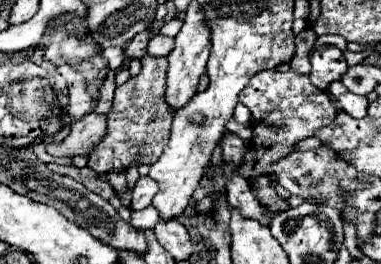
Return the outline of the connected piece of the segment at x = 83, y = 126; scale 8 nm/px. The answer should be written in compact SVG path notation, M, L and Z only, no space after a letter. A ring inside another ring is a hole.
M91 111L89 115L71 123L71 131L59 147L47 145L47 153L55 157L89 155L89 151L93 151L93 147L105 137L105 133L107 133L107 115Z

